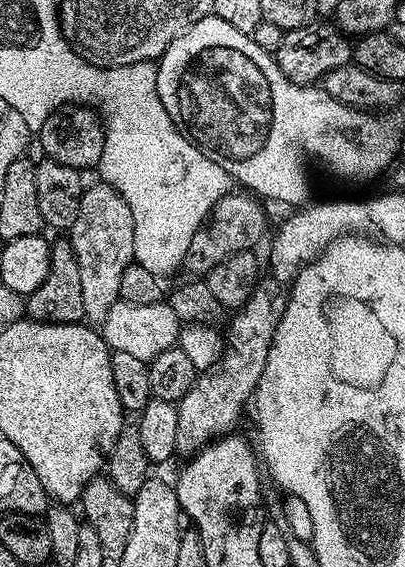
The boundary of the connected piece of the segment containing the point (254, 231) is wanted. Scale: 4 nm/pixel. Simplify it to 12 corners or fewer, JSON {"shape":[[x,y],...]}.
{"shape":[[254,195],[222,196],[185,250],[182,267],[206,274],[254,249],[267,228]]}

